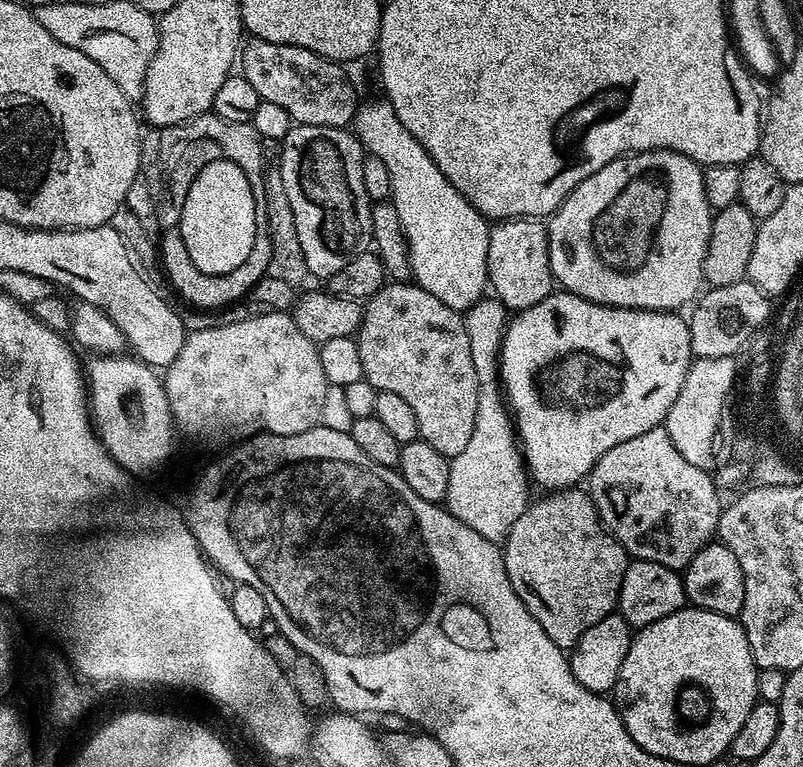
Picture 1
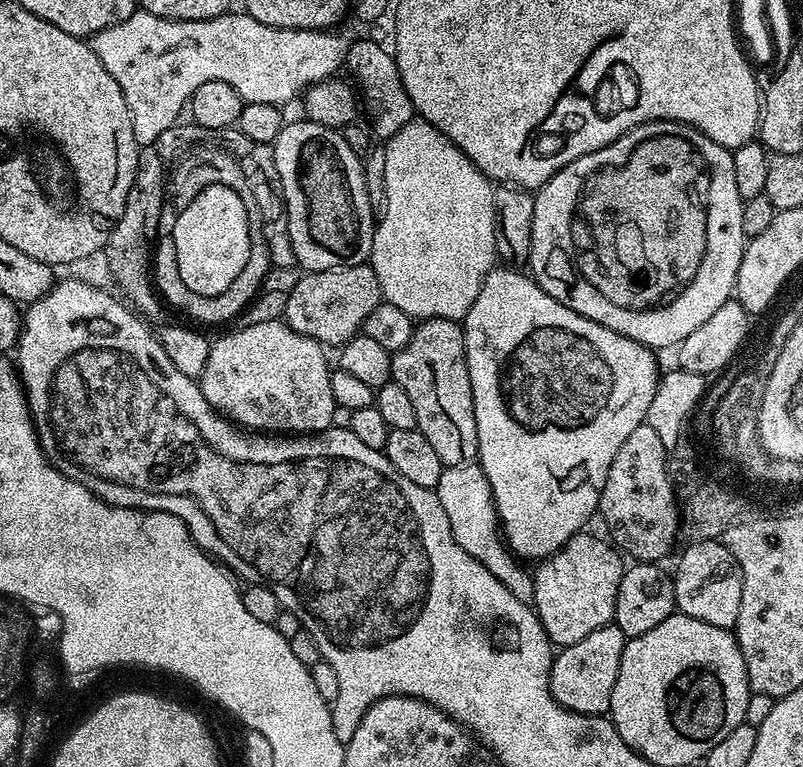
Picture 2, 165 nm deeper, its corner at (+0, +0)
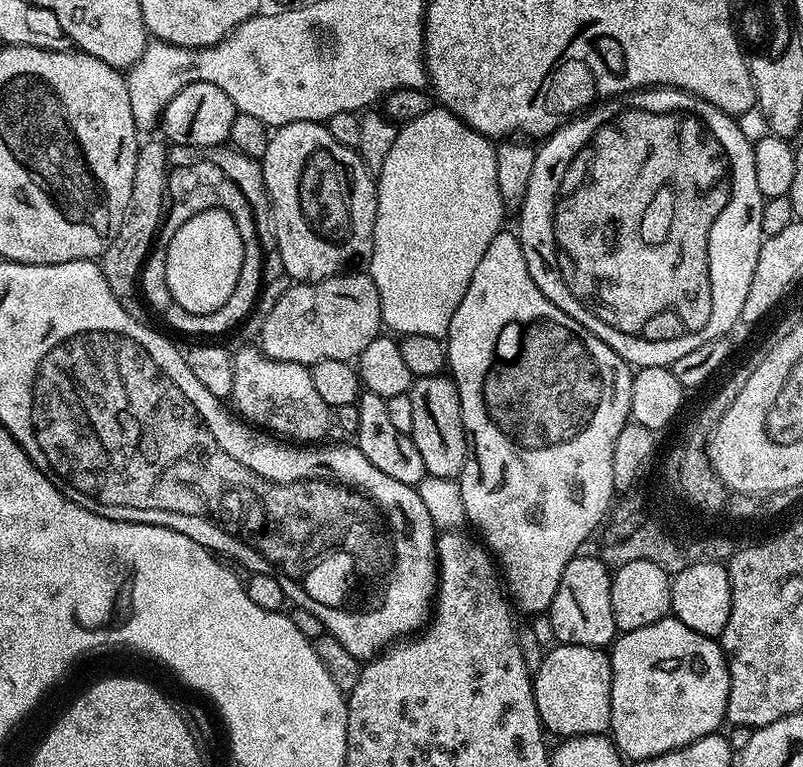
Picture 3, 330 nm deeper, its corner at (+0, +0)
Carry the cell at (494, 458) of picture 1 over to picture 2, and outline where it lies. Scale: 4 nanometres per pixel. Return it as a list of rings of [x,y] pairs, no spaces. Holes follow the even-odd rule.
[[[479,463],[445,468],[434,491],[438,502],[442,502],[442,510],[446,510],[454,542],[462,546],[470,558],[482,562],[482,566],[486,566],[486,570],[490,570],[490,574],[494,574],[494,578],[498,578],[498,582],[502,582],[502,586],[506,586],[506,590],[510,590],[518,602],[535,605],[533,573],[524,569],[527,567],[509,552],[504,543],[500,520],[496,517],[496,504],[492,501],[490,482],[486,482]]]

